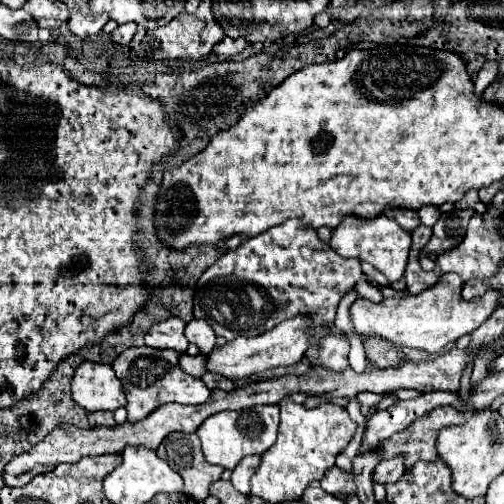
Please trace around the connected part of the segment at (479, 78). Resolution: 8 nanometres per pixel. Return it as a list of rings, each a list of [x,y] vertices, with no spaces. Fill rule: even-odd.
[[[487,62],[475,76],[475,94],[483,94],[485,88],[495,80],[497,76],[497,62]]]

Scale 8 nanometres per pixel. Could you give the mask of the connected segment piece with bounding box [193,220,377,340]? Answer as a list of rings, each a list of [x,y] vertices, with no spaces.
[[[287,220],[285,224],[257,234],[255,238],[243,240],[237,250],[223,254],[213,266],[209,266],[195,286],[193,314],[197,320],[205,320],[215,330],[215,334],[223,336],[225,340],[235,340],[237,336],[261,336],[275,328],[279,322],[293,316],[311,316],[313,328],[319,324],[331,326],[335,320],[337,304],[361,280],[377,286],[375,280],[363,274],[361,260],[339,256],[329,248],[329,244],[317,238],[313,228],[303,228],[299,220]]]

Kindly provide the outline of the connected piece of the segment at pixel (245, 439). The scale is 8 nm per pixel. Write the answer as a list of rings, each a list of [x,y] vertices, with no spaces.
[[[253,406],[239,412],[213,414],[199,426],[197,434],[203,444],[205,460],[209,464],[233,470],[243,456],[267,452],[277,440],[277,426],[279,426],[279,406]]]

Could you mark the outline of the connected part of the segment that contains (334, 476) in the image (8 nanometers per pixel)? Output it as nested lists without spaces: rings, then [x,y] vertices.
[[[333,468],[325,474],[325,480],[321,480],[321,488],[329,494],[353,494],[357,490],[353,478],[355,478],[353,474]]]

